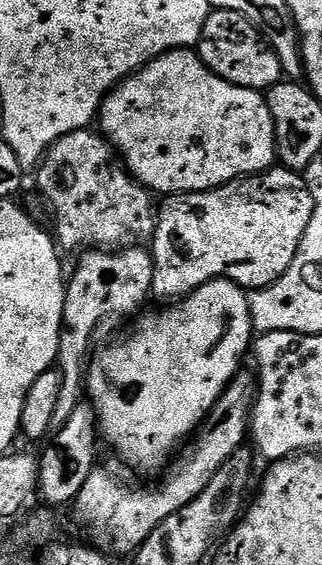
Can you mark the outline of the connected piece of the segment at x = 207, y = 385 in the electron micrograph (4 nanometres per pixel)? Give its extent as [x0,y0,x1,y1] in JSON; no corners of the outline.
[85,279,253,464]

